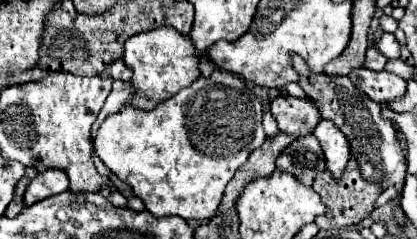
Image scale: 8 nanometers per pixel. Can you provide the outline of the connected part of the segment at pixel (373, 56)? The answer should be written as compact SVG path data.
M370 46L370 48L368 48L364 66L374 68L374 70L382 70L382 68L386 66L386 62L388 62L388 58L386 58L386 56L384 56L384 54L382 54L378 48L374 48L374 46Z

